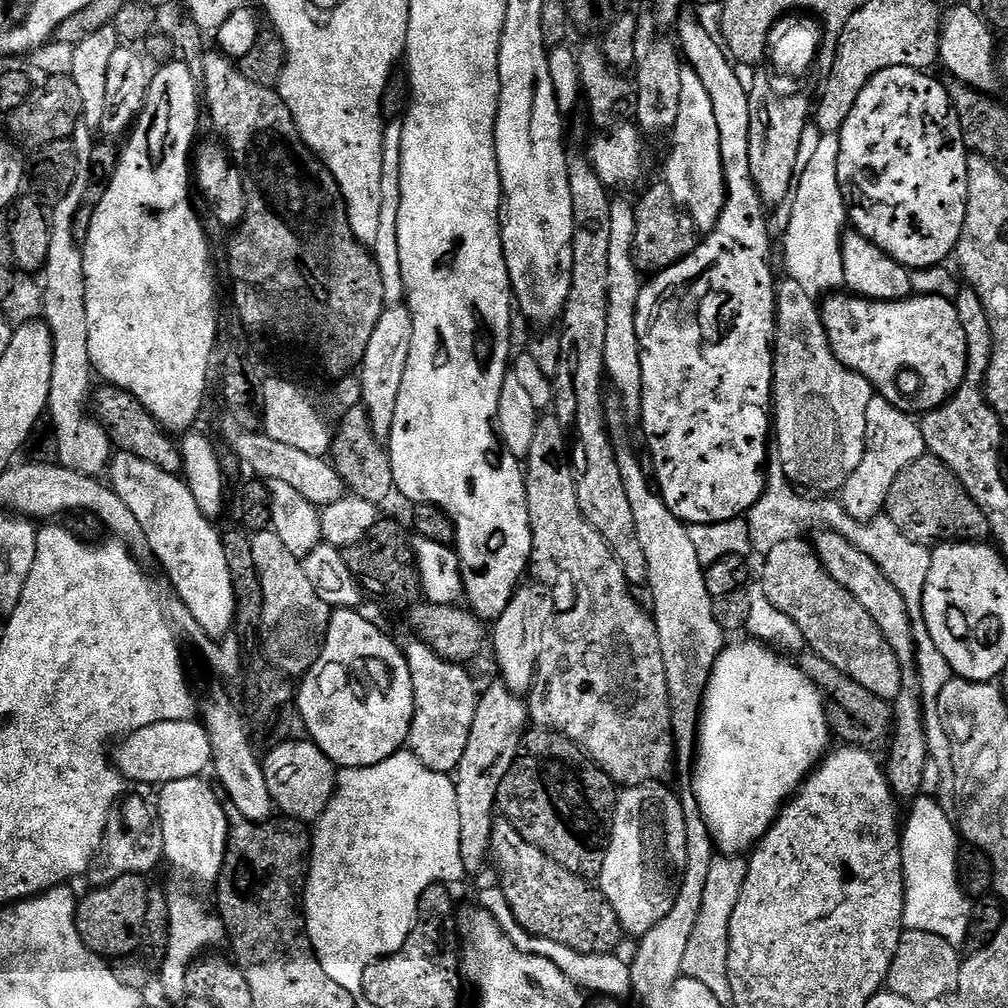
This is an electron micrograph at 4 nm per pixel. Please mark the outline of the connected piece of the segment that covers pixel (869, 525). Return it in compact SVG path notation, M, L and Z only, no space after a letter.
M772 462L767 465L766 479L764 481L764 493L762 498L754 504L751 511L746 514L748 529L750 530L750 542L752 552L759 557L768 556L783 542L799 540L809 532L829 531L842 534L862 554L868 554L890 578L894 590L902 594L909 612L919 613L922 606L922 594L926 590L926 578L930 574L930 562L932 561L932 548L927 544L910 542L898 526L887 518L877 518L875 520L863 521L850 518L850 514L844 511L843 503L836 498L816 498L816 501L807 500L784 475L784 467L779 462Z

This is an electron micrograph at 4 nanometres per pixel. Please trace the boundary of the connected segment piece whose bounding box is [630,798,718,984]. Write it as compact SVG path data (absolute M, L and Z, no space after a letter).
M692 798L685 799L683 806L686 818L686 870L674 910L639 941L640 949L636 952L636 961L632 960L630 964L631 970L636 976L640 976L640 980L660 980L660 984L668 984L668 980L677 980L684 976L686 946L690 946L694 925L698 923L706 882L710 879L710 866L718 854L712 832L706 826L706 818L697 801Z

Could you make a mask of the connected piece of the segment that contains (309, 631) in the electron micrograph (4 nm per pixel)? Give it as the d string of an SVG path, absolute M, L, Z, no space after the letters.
M257 532L251 541L254 567L258 569L258 578L262 582L262 618L258 631L264 643L263 659L289 677L303 677L314 662L318 662L333 609L318 598L318 590L314 590L310 578L306 578L301 557L290 554L290 549L276 532Z

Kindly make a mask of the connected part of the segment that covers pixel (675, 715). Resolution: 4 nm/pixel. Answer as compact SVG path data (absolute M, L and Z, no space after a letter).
M621 447L616 453L616 461L618 470L622 470L622 482L626 486L626 498L630 498L630 510L634 510L638 542L642 542L642 550L646 553L647 587L652 588L650 615L656 622L662 646L672 719L679 731L681 728L684 732L695 733L712 668L726 647L726 634L714 618L714 601L706 590L705 565L700 563L698 550L694 550L694 542L690 542L684 521L665 506L662 497L654 491L646 468L644 473L639 458L630 449Z

